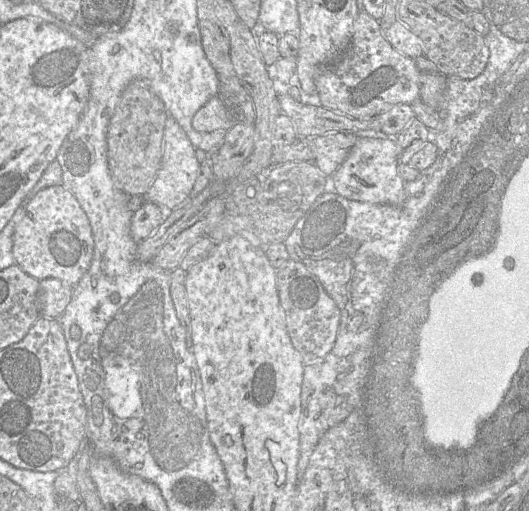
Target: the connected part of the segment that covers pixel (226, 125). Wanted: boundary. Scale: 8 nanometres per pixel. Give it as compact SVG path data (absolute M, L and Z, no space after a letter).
M218 95L210 98L192 118L192 126L199 132L229 130L235 122Z

